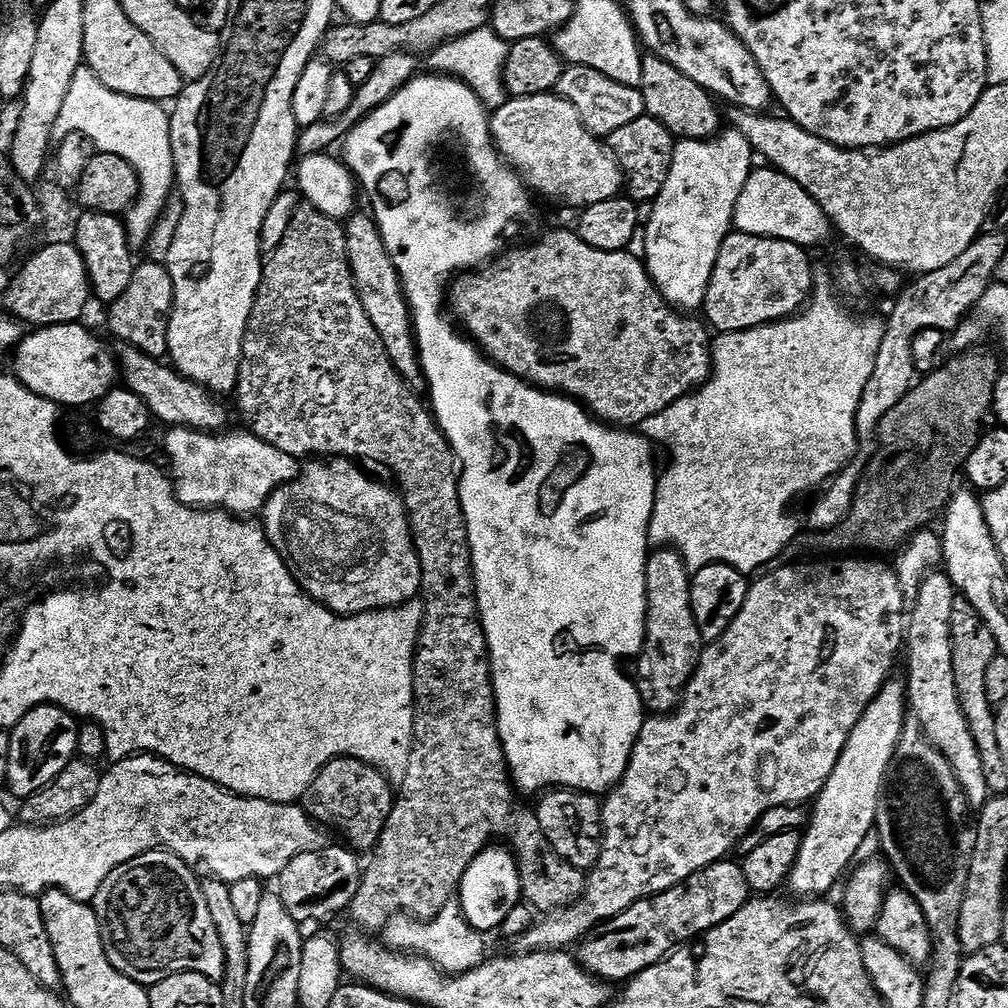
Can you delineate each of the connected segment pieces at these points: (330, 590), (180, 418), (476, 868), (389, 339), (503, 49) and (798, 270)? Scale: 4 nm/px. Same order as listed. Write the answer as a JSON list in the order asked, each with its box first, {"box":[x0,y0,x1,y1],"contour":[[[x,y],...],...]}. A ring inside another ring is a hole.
[{"box":[262,463,420,616],"contour":[[[355,463],[313,464],[316,464],[313,468],[305,467],[297,480],[283,484],[262,509],[262,530],[284,563],[303,581],[304,591],[338,616],[378,612],[415,601],[420,592],[420,563],[416,547],[412,544],[408,515],[399,495]],[[296,500],[304,504],[317,504],[328,512],[296,512]]]},{"box":[118,343,228,434],"contour":[[[121,343],[119,347],[118,368],[122,373],[123,387],[142,398],[142,402],[157,421],[161,420],[164,426],[194,428],[197,432],[209,434],[219,433],[225,427],[223,424],[228,420],[228,412],[208,389],[195,384],[193,380],[188,380],[175,368],[161,362],[155,356],[147,356],[145,352],[139,352],[137,348],[125,343]]]},{"box":[458,846,522,934],"contour":[[[489,846],[483,852],[479,852],[474,862],[470,862],[460,883],[458,904],[460,900],[460,908],[464,911],[461,912],[463,919],[468,921],[469,928],[475,928],[481,934],[488,934],[491,928],[492,931],[499,929],[506,914],[510,914],[510,910],[514,910],[522,900],[522,877],[516,870],[515,859],[509,851],[503,852],[500,848],[503,847]]]},{"box":[345,214,422,381],"contour":[[[353,214],[346,221],[345,242],[348,247],[348,265],[352,271],[352,282],[362,302],[362,310],[366,310],[366,318],[370,318],[374,330],[378,330],[378,338],[382,338],[382,346],[390,362],[398,370],[398,374],[403,376],[405,381],[419,381],[422,376],[420,355],[416,351],[412,316],[404,298],[404,287],[396,273],[396,268],[390,262],[375,221],[371,215],[360,215]]]},{"box":[426,27,509,110],"contour":[[[489,27],[474,30],[465,36],[458,37],[438,46],[426,56],[426,61],[433,73],[451,76],[460,80],[468,88],[475,89],[476,96],[489,110],[495,110],[506,103],[504,90],[504,63],[508,57],[509,41],[501,39]]]},{"box":[702,230,814,334],"contour":[[[735,230],[728,233],[727,238],[722,242],[720,253],[716,258],[716,265],[710,274],[708,289],[704,295],[704,306],[702,309],[703,315],[708,315],[707,323],[711,325],[717,333],[723,334],[726,332],[745,332],[751,328],[761,328],[764,324],[775,324],[777,322],[787,321],[789,318],[795,317],[807,305],[814,291],[814,268],[808,265],[808,256],[803,247],[789,240],[775,240],[774,238],[766,238],[765,236],[751,236],[745,232],[737,232]]]}]

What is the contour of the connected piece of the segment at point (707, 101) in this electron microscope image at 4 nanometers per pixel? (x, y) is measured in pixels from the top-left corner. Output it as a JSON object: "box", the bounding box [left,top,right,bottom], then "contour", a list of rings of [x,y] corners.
{"box":[640,54,722,140],"contour":[[[651,54],[643,57],[640,93],[644,99],[644,111],[654,117],[673,137],[680,140],[709,140],[716,136],[722,124],[722,112],[715,108],[713,97],[698,82],[690,82],[684,74],[674,70],[665,60]]]}

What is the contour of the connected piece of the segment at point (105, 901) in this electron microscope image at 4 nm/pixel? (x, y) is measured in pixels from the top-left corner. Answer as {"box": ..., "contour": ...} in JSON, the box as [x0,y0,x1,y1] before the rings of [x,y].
{"box":[94,866,224,986],"contour":[[[128,866],[123,870],[117,871],[115,874],[106,878],[106,882],[98,890],[94,907],[96,909],[96,917],[98,918],[98,926],[100,927],[100,937],[102,938],[102,946],[106,950],[106,958],[110,962],[110,966],[114,966],[114,970],[118,970],[126,978],[130,978],[134,982],[145,986],[151,986],[162,982],[167,976],[173,976],[179,972],[193,972],[194,974],[202,974],[207,980],[213,982],[223,981],[224,978],[224,951],[222,944],[216,933],[214,922],[210,918],[210,910],[206,906],[203,895],[199,891],[191,892],[188,884],[180,876],[175,876],[168,868],[136,868],[140,866]]]}

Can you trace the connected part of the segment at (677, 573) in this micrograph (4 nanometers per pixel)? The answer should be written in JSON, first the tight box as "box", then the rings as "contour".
{"box":[635,550,702,714],"contour":[[[656,550],[649,555],[646,598],[648,612],[644,615],[644,651],[638,657],[640,680],[635,681],[635,686],[649,713],[671,714],[679,705],[682,690],[687,688],[696,673],[702,655],[702,637],[692,613],[690,570],[676,552]]]}

